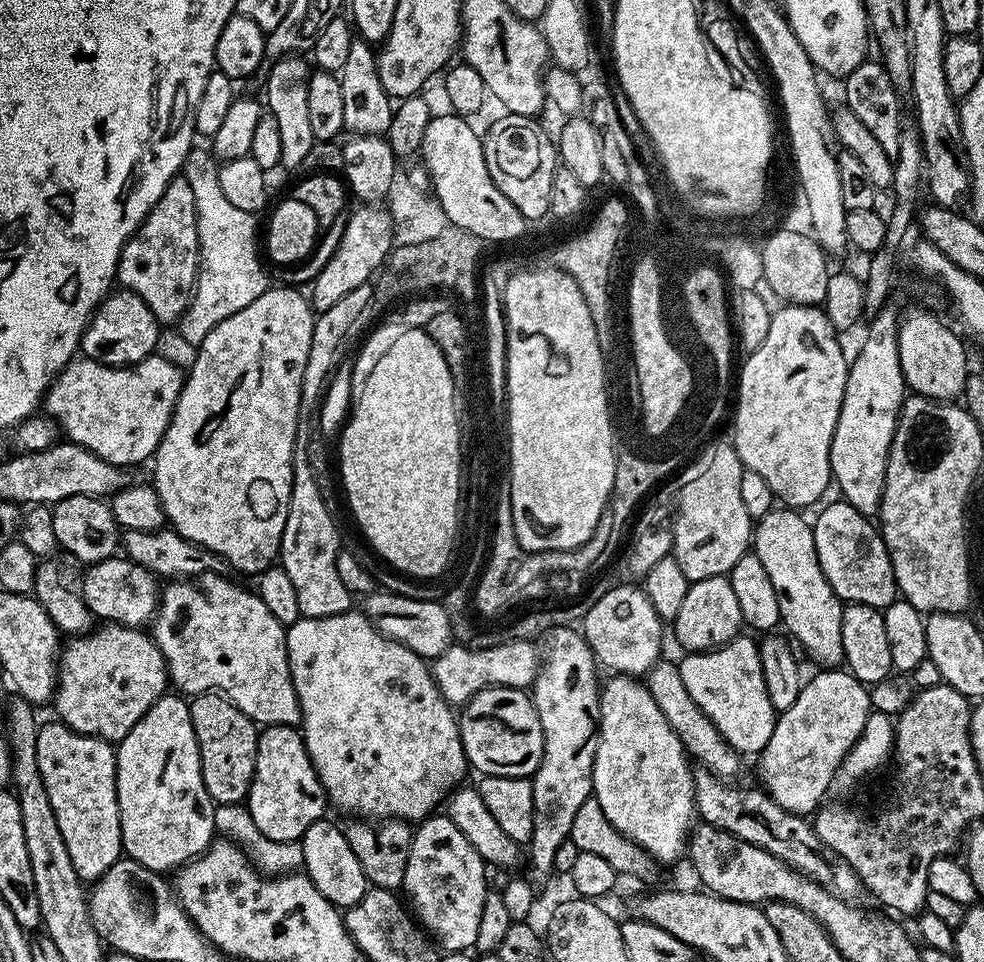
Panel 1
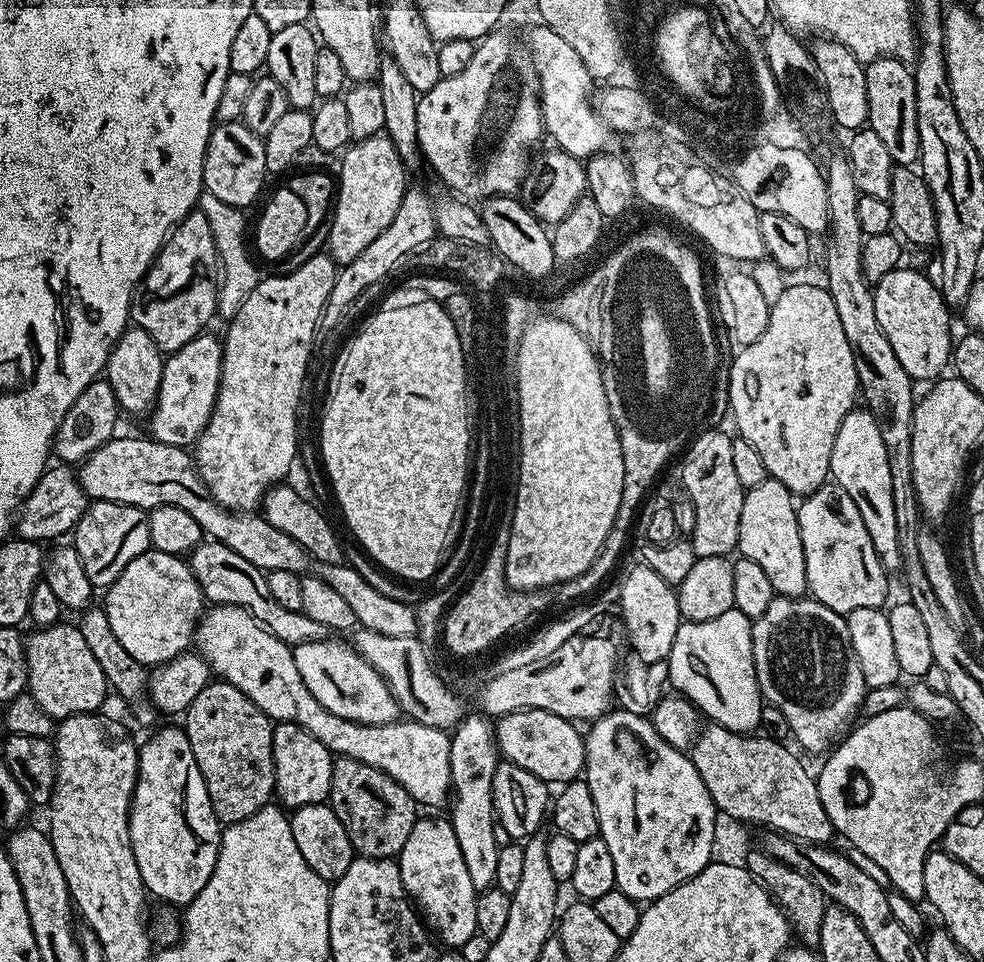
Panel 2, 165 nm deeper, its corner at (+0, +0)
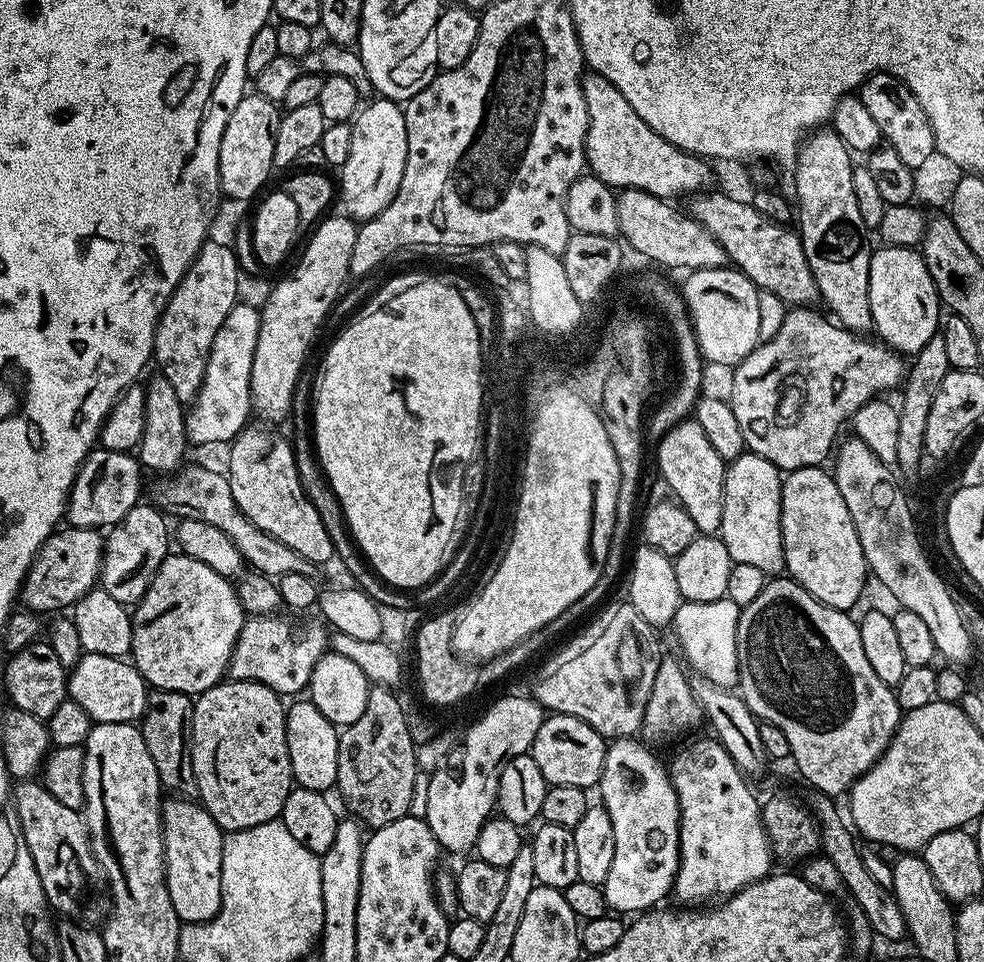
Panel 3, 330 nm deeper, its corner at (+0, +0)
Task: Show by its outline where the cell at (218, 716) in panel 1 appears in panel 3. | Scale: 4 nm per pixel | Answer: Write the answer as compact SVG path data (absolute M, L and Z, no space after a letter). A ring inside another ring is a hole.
M225 679L195 697L192 705L192 769L199 803L225 833L277 819L294 781L286 746L282 696L258 681Z

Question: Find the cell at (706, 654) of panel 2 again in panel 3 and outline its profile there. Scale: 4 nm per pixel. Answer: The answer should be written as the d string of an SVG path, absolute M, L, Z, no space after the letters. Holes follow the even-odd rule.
M727 598L714 602L684 600L677 607L676 616L671 623L671 627L676 628L676 640L684 651L683 659L687 667L695 675L705 676L707 680L714 682L720 688L729 690L735 689L740 682L738 650L736 649L736 627L740 610L734 601Z

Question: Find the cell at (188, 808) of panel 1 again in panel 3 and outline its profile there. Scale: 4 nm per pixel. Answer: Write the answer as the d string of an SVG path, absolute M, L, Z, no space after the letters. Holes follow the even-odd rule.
M188 798L168 799L163 801L160 809L160 821L162 822L162 830L164 831L164 877L166 878L166 890L170 890L170 902L174 902L174 910L181 922L184 924L201 924L218 914L220 903L222 902L222 846L224 845L225 833L216 825L214 818L206 811L203 804L199 802L191 804L188 801L191 799Z

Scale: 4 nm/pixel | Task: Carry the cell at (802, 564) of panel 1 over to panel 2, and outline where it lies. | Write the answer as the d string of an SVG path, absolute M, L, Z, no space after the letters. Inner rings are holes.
M771 478L747 489L742 502L742 518L738 522L739 555L762 566L770 586L777 596L803 597L808 592L806 554L802 550L802 534L798 530L797 505L794 497L782 482Z

